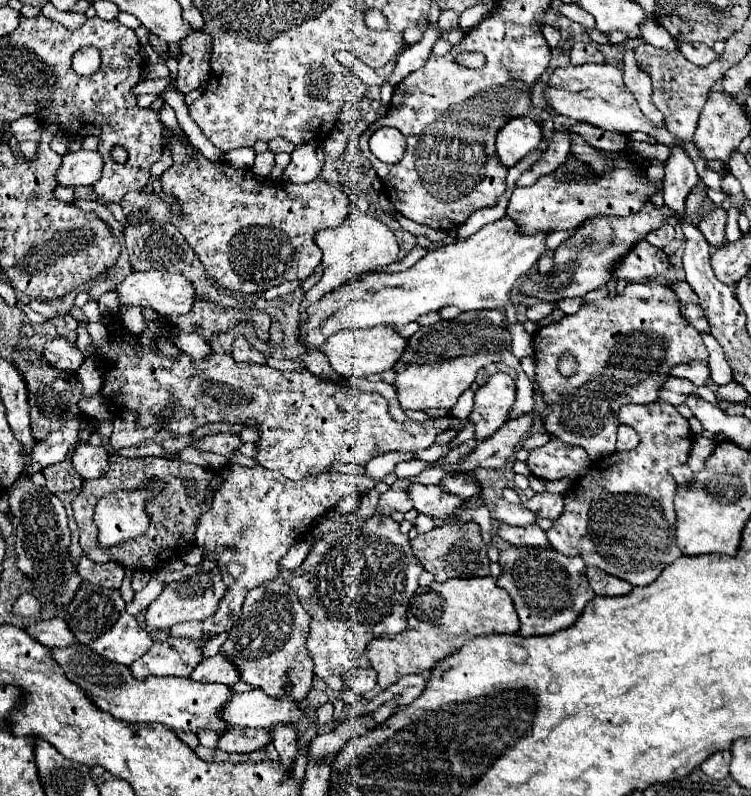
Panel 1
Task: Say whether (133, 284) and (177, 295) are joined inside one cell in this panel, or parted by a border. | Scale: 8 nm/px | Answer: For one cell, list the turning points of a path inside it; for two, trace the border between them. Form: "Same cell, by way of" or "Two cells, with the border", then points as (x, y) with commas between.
Same cell, by way of (155, 287)

